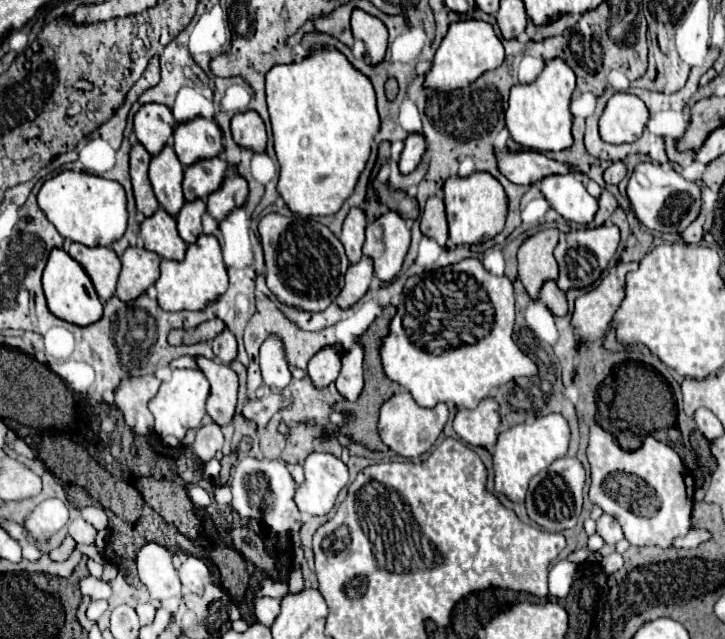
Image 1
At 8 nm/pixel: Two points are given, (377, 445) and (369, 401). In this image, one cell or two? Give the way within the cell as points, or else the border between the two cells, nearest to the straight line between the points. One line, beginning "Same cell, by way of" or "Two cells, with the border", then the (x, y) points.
Same cell, by way of (370, 423)

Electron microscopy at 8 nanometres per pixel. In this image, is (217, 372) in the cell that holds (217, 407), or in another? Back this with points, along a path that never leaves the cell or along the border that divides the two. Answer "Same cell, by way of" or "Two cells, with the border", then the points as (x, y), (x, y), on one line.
Same cell, by way of (221, 389)

